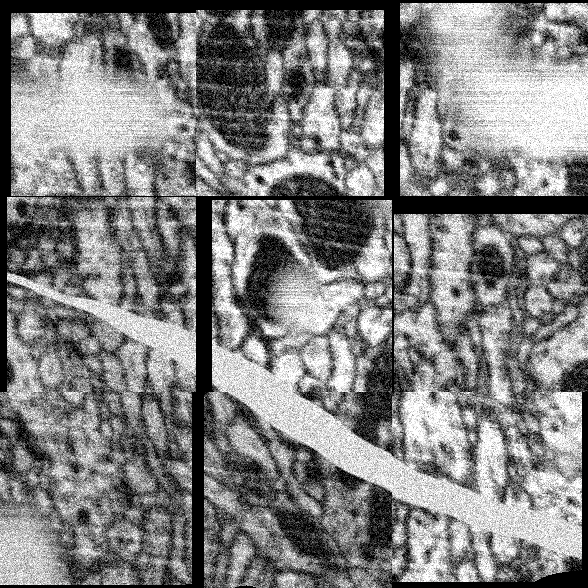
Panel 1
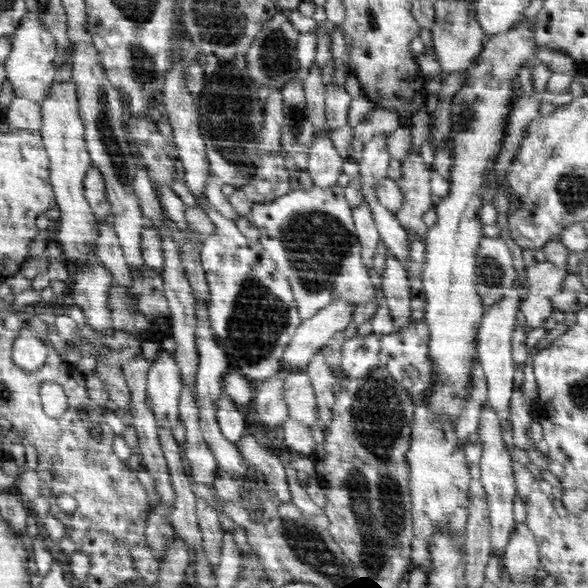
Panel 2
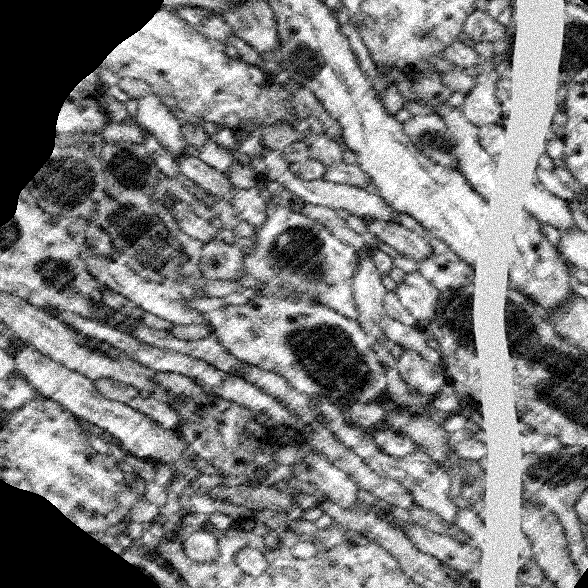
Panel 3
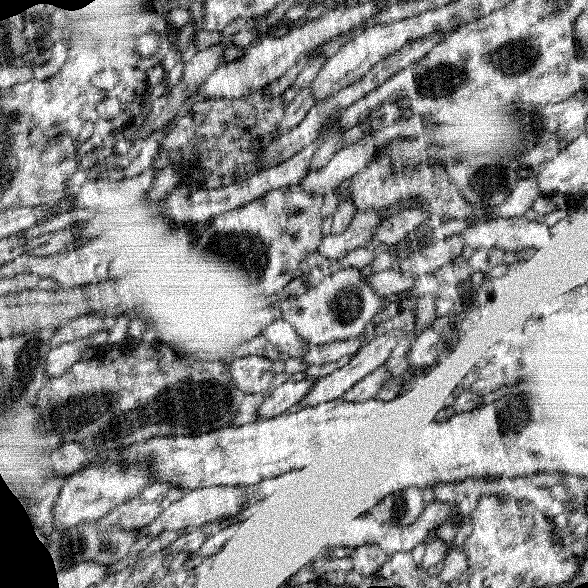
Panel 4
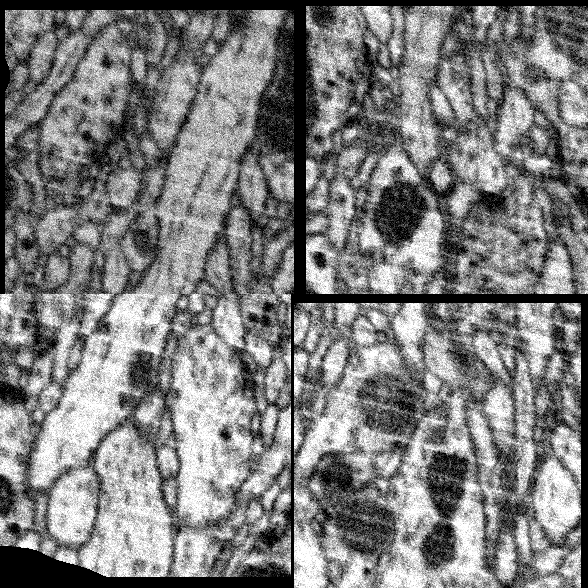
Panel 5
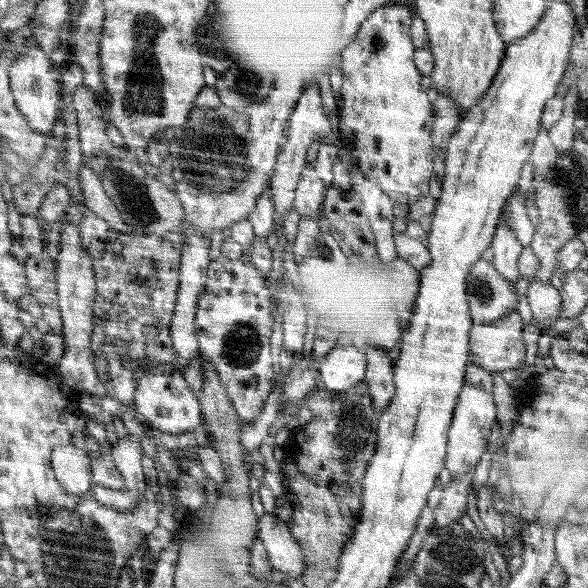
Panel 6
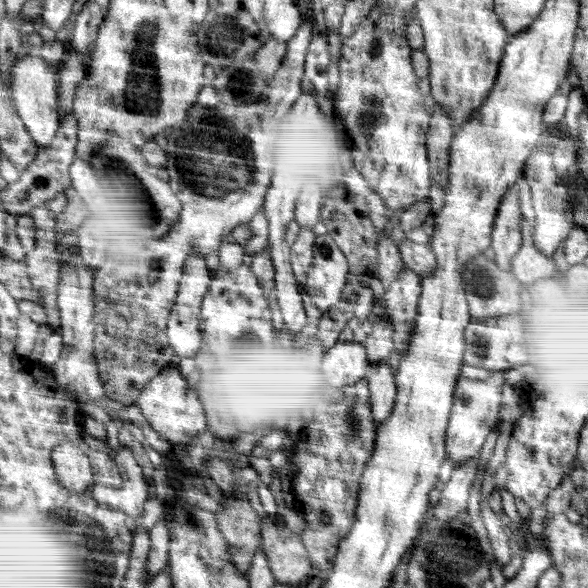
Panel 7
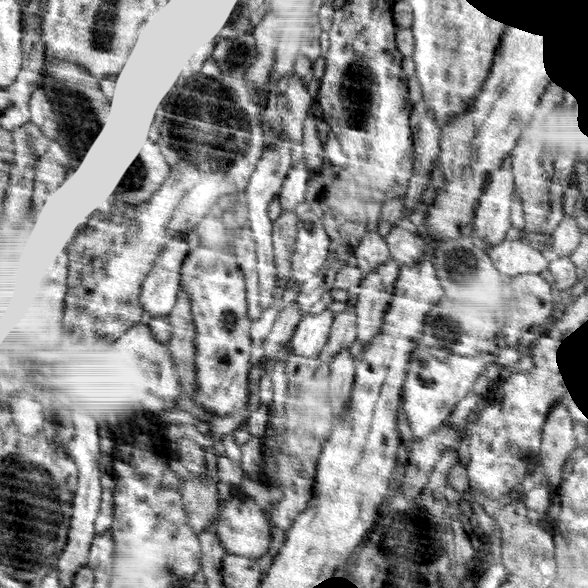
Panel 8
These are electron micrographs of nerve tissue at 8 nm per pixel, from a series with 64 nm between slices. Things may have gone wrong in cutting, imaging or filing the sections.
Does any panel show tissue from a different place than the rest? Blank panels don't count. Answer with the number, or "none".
none

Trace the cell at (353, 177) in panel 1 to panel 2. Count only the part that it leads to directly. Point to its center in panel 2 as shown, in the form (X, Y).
(367, 232)

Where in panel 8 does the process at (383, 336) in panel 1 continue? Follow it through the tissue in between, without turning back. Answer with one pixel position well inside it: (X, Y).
(313, 333)

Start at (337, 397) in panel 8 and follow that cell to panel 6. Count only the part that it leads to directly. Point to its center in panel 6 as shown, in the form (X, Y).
(380, 378)

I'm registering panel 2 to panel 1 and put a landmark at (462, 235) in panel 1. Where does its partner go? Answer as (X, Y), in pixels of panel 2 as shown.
(460, 247)

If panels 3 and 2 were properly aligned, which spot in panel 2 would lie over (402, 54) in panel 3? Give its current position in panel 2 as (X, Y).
(539, 187)

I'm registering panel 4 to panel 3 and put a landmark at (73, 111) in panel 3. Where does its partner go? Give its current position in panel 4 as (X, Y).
(569, 174)

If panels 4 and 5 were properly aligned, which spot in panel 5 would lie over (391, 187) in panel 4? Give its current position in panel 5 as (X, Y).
(369, 390)

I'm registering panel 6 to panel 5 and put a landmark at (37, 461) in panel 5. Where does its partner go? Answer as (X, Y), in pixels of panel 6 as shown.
(557, 48)

